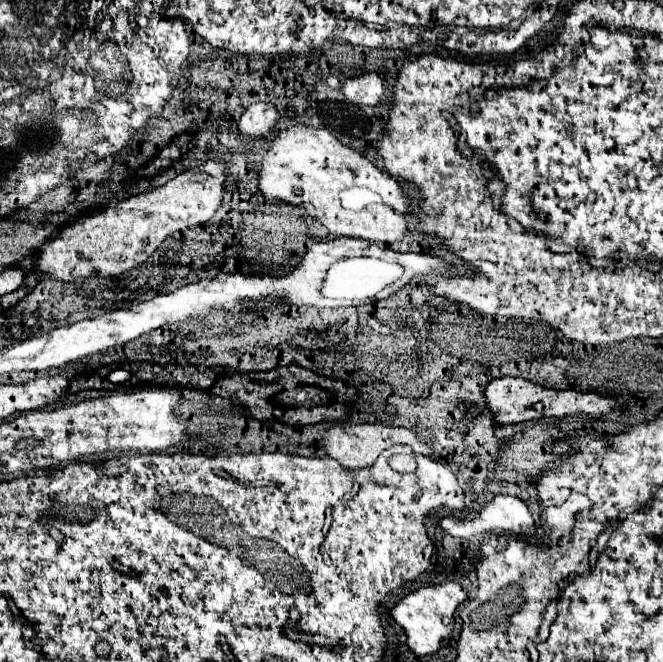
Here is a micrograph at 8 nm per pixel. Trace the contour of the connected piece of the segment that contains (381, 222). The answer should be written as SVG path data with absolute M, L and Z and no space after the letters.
M296 125L280 131L276 139L270 141L270 147L266 149L264 159L260 163L258 187L268 199L280 199L306 209L310 217L328 227L330 233L336 237L358 237L374 243L394 243L402 241L404 235L408 233L410 197L402 189L402 183L396 181L396 177L388 175L386 171L378 169L360 151L354 151L348 145L340 143L326 129Z

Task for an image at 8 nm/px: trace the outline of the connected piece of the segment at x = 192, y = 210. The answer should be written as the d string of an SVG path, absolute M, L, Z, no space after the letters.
M206 161L196 169L184 171L172 181L152 191L132 195L126 201L110 203L102 213L70 221L62 233L42 245L38 269L48 277L70 281L76 277L114 277L144 263L160 243L184 229L206 223L224 199L226 161Z

